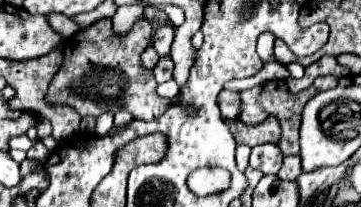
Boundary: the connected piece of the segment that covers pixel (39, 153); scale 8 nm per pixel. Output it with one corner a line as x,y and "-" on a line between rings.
36,143
36,145
34,145
32,149
28,149
28,153
26,153
26,157
28,157
28,159
34,159
34,161
46,161
48,155
50,155
50,151
48,151
42,143

